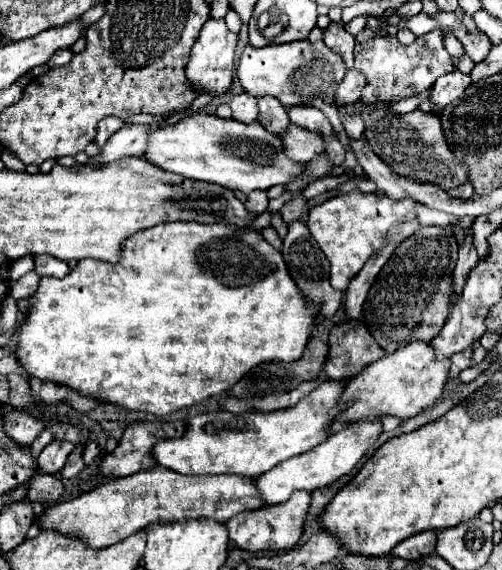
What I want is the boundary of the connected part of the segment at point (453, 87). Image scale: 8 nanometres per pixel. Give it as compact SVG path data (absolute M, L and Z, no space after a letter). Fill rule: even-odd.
M453 70L453 72L441 76L439 80L435 80L433 92L429 96L429 102L433 104L433 112L441 114L443 108L447 108L453 100L457 100L469 84L471 84L471 76L463 74L459 70Z

